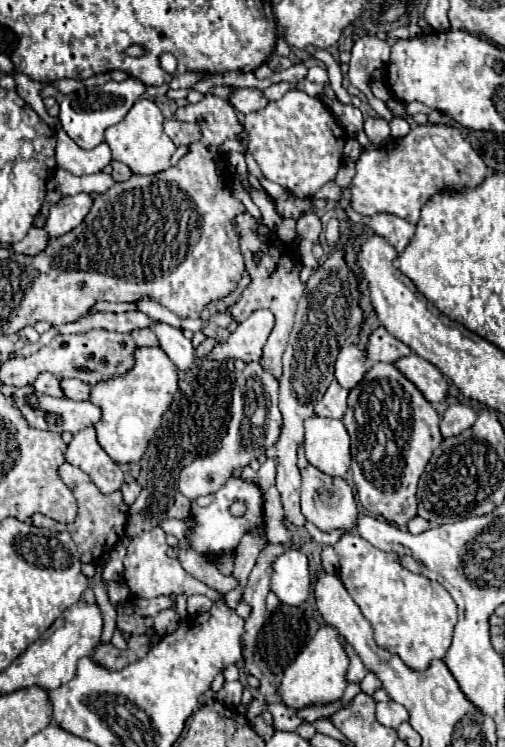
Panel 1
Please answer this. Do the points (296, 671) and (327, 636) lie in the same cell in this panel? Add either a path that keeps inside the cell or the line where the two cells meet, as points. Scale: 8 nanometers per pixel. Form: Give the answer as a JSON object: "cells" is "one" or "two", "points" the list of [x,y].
{"cells":"one","points":[[307,667]]}

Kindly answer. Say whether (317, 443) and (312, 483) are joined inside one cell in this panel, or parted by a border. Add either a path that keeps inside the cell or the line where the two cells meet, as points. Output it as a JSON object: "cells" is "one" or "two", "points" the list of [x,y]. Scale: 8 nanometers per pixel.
{"cells":"two","points":[[303,442],[306,459],[313,466],[315,466],[315,468],[318,468],[319,470],[321,470],[321,472],[324,472],[327,476],[345,479]]}

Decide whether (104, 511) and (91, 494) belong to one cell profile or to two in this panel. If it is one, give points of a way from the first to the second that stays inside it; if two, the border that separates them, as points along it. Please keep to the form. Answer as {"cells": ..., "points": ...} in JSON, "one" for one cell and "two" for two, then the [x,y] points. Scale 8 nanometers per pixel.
{"cells":"one","points":[[98,505]]}

